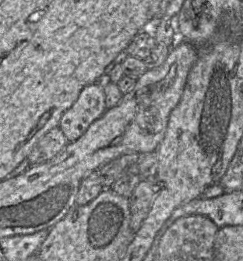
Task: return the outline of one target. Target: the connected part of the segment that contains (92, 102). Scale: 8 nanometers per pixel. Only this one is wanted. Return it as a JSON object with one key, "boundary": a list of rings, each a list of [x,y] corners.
{"boundary":[[[100,79],[81,90],[76,101],[63,113],[59,127],[68,142],[73,142],[79,139],[106,109],[104,84]]]}

